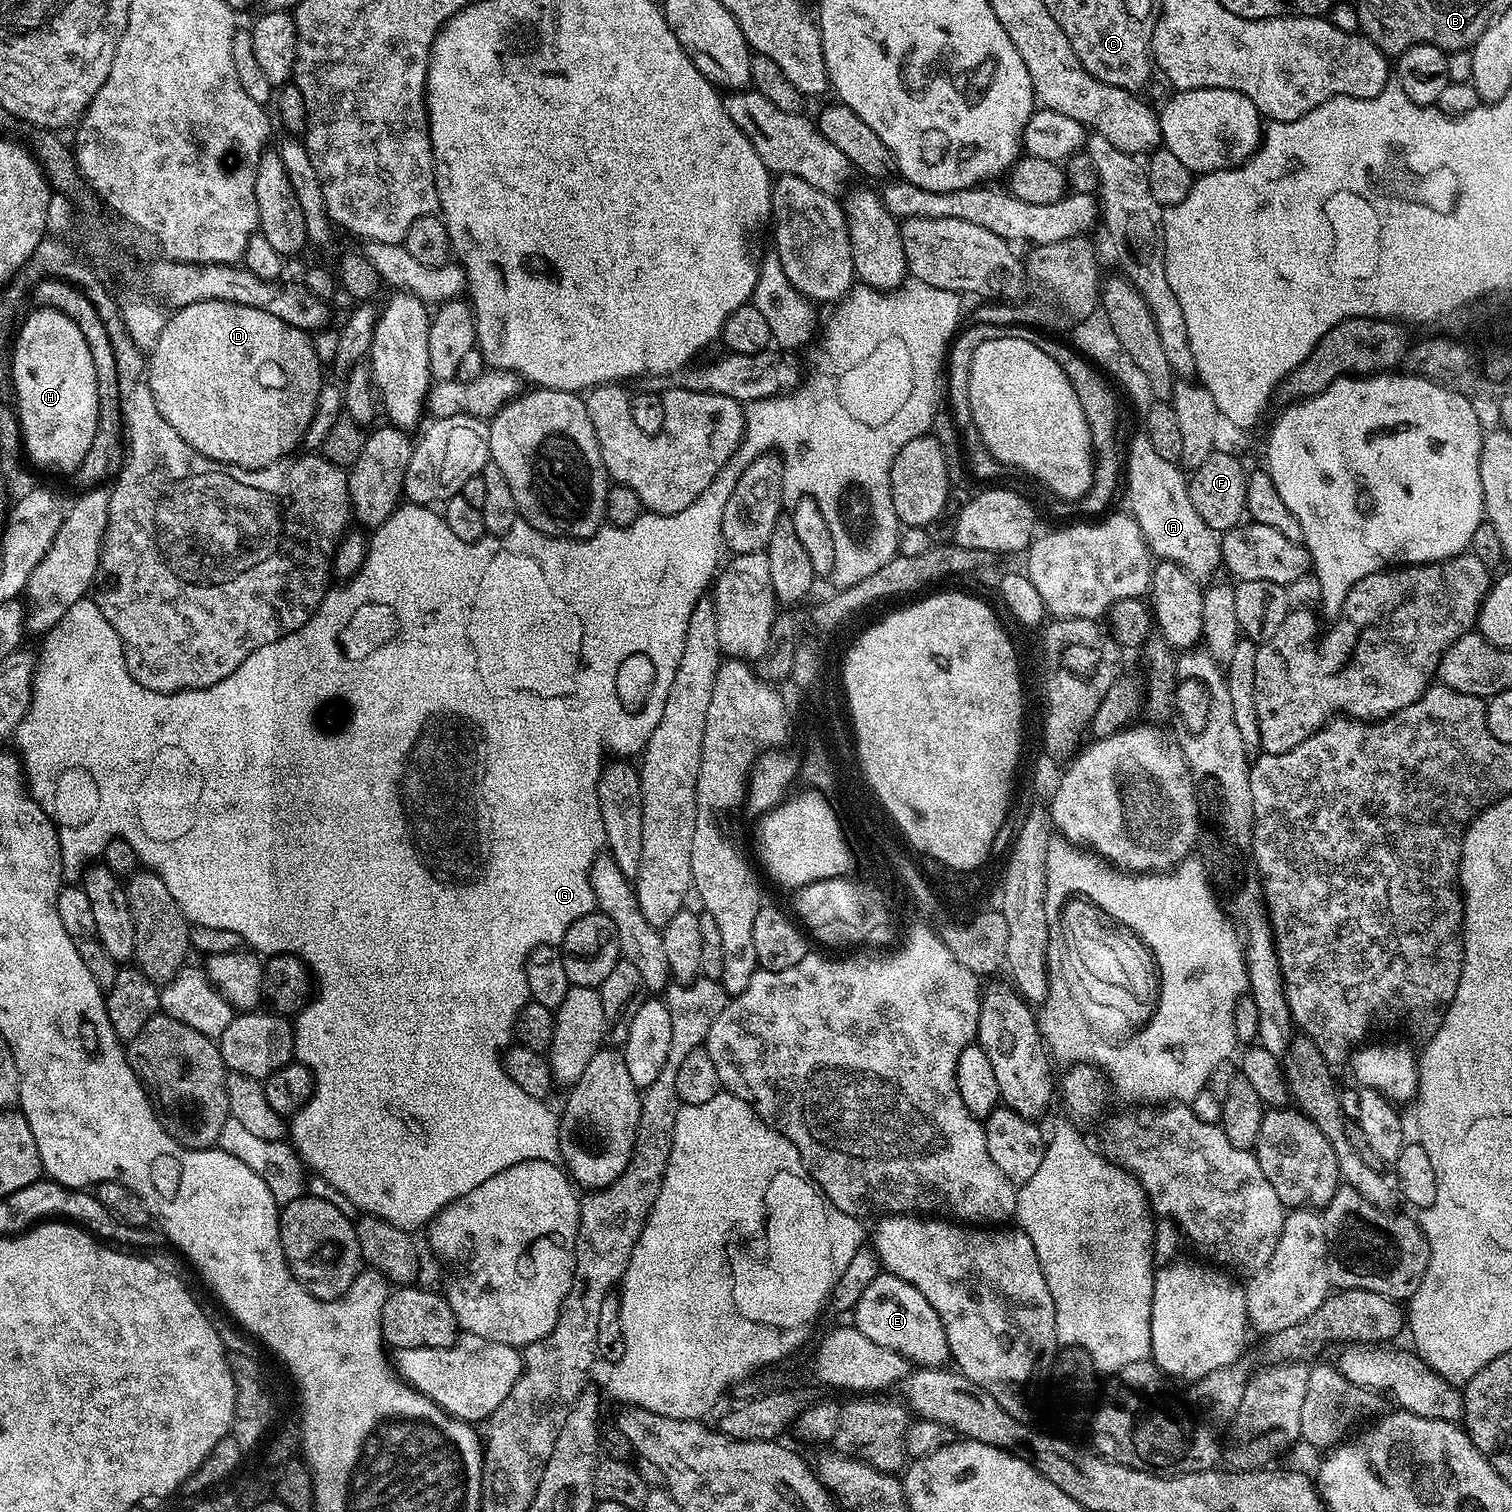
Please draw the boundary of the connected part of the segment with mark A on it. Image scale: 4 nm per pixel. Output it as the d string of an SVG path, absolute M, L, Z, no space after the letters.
M1139 434L1128 444L1128 456L1126 452L1126 478L1128 474L1128 504L1130 515L1138 522L1142 530L1142 538L1148 543L1148 551L1153 557L1160 560L1169 560L1182 570L1186 570L1198 582L1208 582L1213 579L1216 567L1221 567L1220 536L1215 530L1202 520L1201 515L1194 510L1188 493L1189 477L1182 471L1179 463L1160 457L1150 443L1147 434Z

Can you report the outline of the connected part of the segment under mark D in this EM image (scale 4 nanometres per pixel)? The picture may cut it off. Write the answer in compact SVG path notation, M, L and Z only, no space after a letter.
M203 300L194 302L185 308L177 308L165 319L162 326L162 334L158 334L158 342L150 349L150 355L146 360L146 382L150 386L150 394L154 394L154 402L158 405L158 414L174 426L187 444L198 454L210 458L214 462L233 464L239 468L265 468L274 462L283 460L297 451L298 445L303 441L304 432L311 424L311 418L315 413L316 399L322 387L320 380L322 365L318 354L314 354L312 336L303 328L295 328L282 318L274 318L266 310L258 310L254 306L238 306L234 302L225 300Z

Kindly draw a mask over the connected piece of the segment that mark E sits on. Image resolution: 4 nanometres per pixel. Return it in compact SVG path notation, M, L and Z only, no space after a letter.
M881 1274L866 1286L862 1298L858 1298L854 1309L854 1326L870 1342L878 1342L878 1346L886 1346L886 1350L894 1350L902 1354L913 1365L926 1368L938 1368L949 1363L946 1330L942 1326L942 1318L938 1318L938 1310L922 1298L910 1282L902 1282L902 1278Z

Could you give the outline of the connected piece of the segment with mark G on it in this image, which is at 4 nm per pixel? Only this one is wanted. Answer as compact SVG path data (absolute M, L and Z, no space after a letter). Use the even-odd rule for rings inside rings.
M911 278L905 279L899 288L893 288L890 292L879 292L877 288L867 286L853 287L852 291L839 301L838 307L840 309L833 314L832 321L829 322L828 329L824 332L824 337L822 337L822 332L819 339L811 345L810 351L812 350L812 353L808 356L808 364L806 360L806 371L803 373L799 385L785 395L771 396L765 400L753 400L747 405L744 414L744 437L739 448L728 459L727 466L714 478L714 482L710 482L710 486L706 486L706 490L702 490L702 494L698 494L698 498L694 498L694 502L690 502L690 506L686 506L686 510L678 510L678 514L673 516L645 514L638 518L638 522L630 522L630 526L625 528L602 526L593 536L587 536L585 540L568 540L564 536L548 536L545 532L534 530L534 526L530 526L525 520L518 518L514 522L513 528L506 533L500 535L486 534L481 540L462 542L462 538L456 537L450 531L450 526L446 526L443 515L439 511L423 504L401 503L400 507L395 508L390 514L390 518L386 518L386 522L377 526L371 533L364 553L364 565L360 567L360 571L355 576L345 583L348 584L345 588L340 588L337 592L335 590L325 592L324 600L316 608L316 613L301 628L278 638L274 642L270 642L266 646L262 646L258 650L254 650L254 654L250 654L250 658L246 658L246 662L242 662L242 666L238 666L238 670L234 670L234 674L222 678L222 682L214 682L214 686L191 688L185 692L155 692L154 690L146 690L146 686L138 686L138 682L134 682L134 678L126 670L126 658L122 650L122 642L118 638L118 634L114 634L114 626L110 626L110 622L106 622L102 610L98 610L95 599L92 598L83 598L74 602L66 610L66 614L61 618L60 623L43 637L44 649L38 652L36 675L32 677L32 701L22 718L22 722L16 727L14 733L16 745L14 745L14 748L19 755L21 764L24 765L24 779L30 795L36 799L38 806L42 806L42 810L52 819L52 825L56 827L56 833L60 839L60 867L63 879L68 882L79 881L84 875L85 865L103 857L104 847L110 841L115 839L125 840L130 842L130 846L134 846L137 861L147 871L158 874L158 878L162 878L162 882L166 882L166 890L170 890L174 902L178 902L178 906L184 917L188 919L189 925L201 924L202 927L213 928L216 932L233 932L234 935L241 936L248 943L245 945L249 949L255 950L265 957L277 956L285 952L298 957L304 963L304 967L308 969L311 979L314 981L314 995L294 1016L294 1031L296 1033L294 1056L299 1063L305 1064L312 1071L312 1096L291 1117L290 1140L305 1165L311 1171L313 1168L314 1171L312 1172L317 1177L325 1179L330 1186L334 1186L336 1190L350 1198L361 1213L382 1218L386 1222L398 1226L403 1232L412 1232L417 1230L416 1228L423 1229L428 1221L450 1202L462 1198L462 1194L470 1194L470 1190L474 1190L474 1186L482 1186L482 1182L486 1182L486 1178L494 1178L494 1174L502 1174L502 1170L506 1170L518 1162L530 1160L556 1162L560 1160L560 1116L557 1113L552 1113L541 1099L526 1094L526 1090L522 1090L522 1086L518 1086L518 1082L514 1082L514 1078L508 1076L508 1071L504 1068L502 1053L513 1043L516 1020L519 1018L522 1009L530 1002L528 983L526 982L528 955L535 948L541 948L543 944L559 945L566 932L570 930L570 926L574 926L574 922L578 922L578 918L597 911L594 890L588 881L588 872L592 869L596 857L601 855L606 848L602 810L598 800L600 777L606 767L604 751L613 752L616 755L613 757L616 758L639 757L643 753L644 747L648 745L650 734L654 734L654 726L658 726L658 722L662 722L662 710L666 710L666 694L670 694L670 685L674 683L674 674L678 674L678 662L682 662L682 650L686 646L686 626L690 626L690 614L694 614L696 603L705 599L707 592L704 591L707 588L709 591L710 585L722 564L720 550L722 551L725 547L722 534L722 514L725 513L726 502L729 501L730 494L733 493L739 476L759 456L775 450L780 459L783 460L783 499L785 501L795 502L801 500L804 496L808 496L814 502L818 502L818 506L822 510L822 518L826 518L826 526L830 526L830 535L834 537L834 570L830 580L831 583L836 583L837 589L849 588L858 582L862 582L862 578L870 578L870 574L878 574L878 570L882 570L882 566L886 566L898 555L902 525L896 516L894 498L890 494L890 466L894 466L894 458L898 458L898 450L902 450L902 446L906 446L906 442L910 442L919 436L929 435L932 419L936 417L938 411L936 383L939 380L941 383L949 347L961 327L960 300L961 297L955 292L938 290L938 286L926 286L926 282ZM851 484L857 484L864 491L862 496L866 501L866 508L870 516L872 512L872 529L868 532L868 541L865 544L859 544L852 537L852 532L848 529L847 522L844 521L844 518L846 519L844 491ZM630 654L646 654L646 658L650 658L650 662L654 662L652 690L648 693L647 700L639 705L640 712L627 712L624 709L627 707L622 703L620 695L616 692L618 666L622 666L623 660L630 658Z

